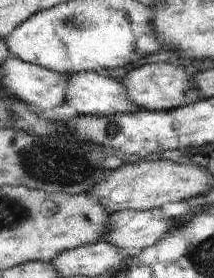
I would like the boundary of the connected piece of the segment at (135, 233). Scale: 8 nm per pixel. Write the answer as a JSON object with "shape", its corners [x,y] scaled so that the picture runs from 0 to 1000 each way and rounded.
{"shape":[[[738,752],[565,755],[514,773],[509,802],[477,860],[551,885],[584,921],[631,924],[822,813],[827,791],[762,788]]]}

